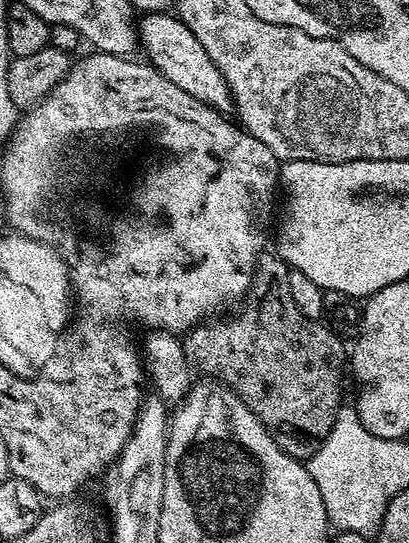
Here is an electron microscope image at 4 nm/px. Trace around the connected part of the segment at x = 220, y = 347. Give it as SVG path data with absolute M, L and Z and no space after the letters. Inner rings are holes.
M262 254L253 272L249 292L240 304L241 312L234 319L217 317L193 326L184 336L183 346L185 359L194 372L202 371L205 374L202 376L235 392L243 405L255 413L265 432L279 449L283 449L283 453L308 461L331 433L337 411L343 406L341 370L347 367L347 347L341 336L324 322L308 319L299 313L299 305L295 305L291 298L291 285L287 285L290 270L276 254Z

